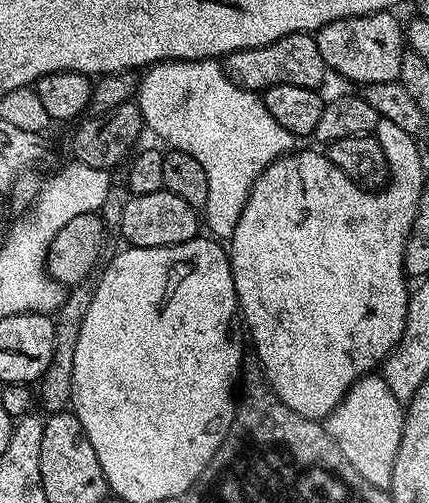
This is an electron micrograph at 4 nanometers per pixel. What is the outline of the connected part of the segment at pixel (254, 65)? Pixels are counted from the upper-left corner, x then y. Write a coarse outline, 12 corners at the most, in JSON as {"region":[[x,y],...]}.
{"region":[[309,33],[224,56],[225,74],[248,91],[320,88],[323,53]]}

